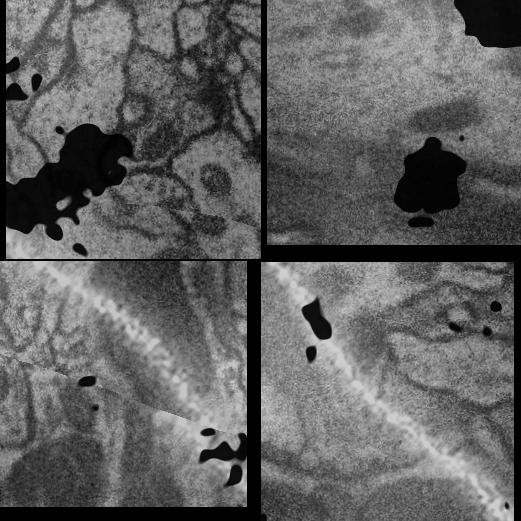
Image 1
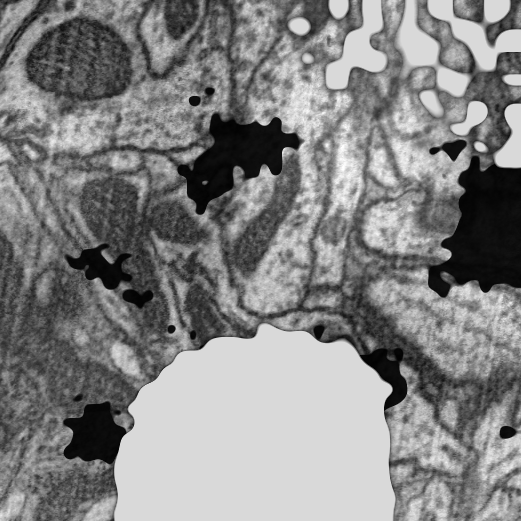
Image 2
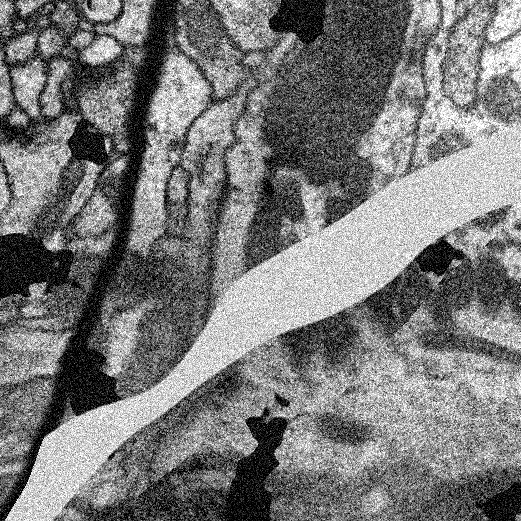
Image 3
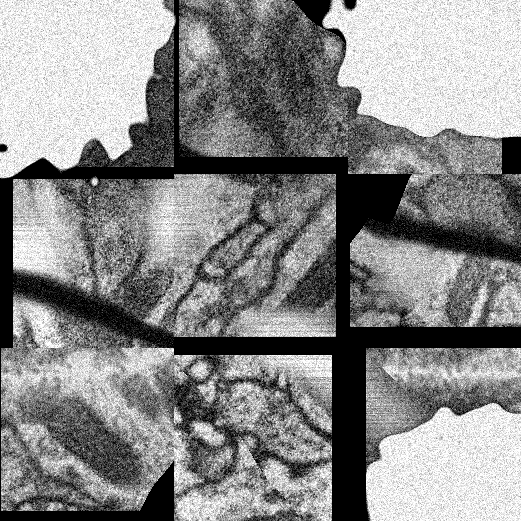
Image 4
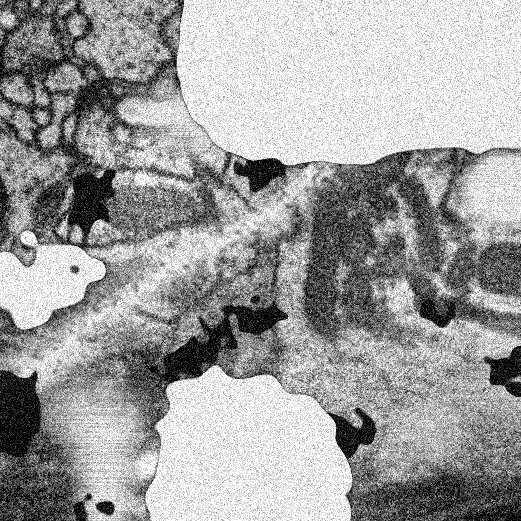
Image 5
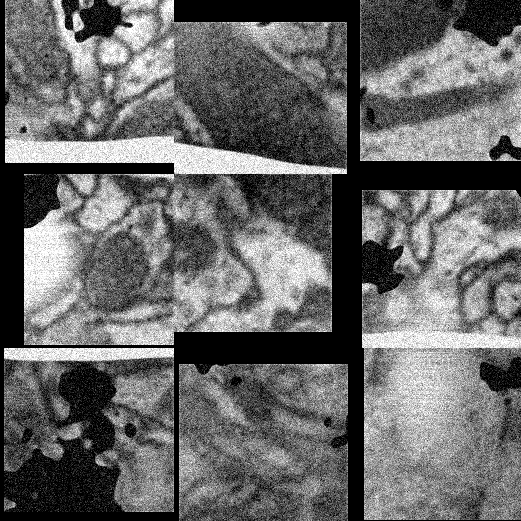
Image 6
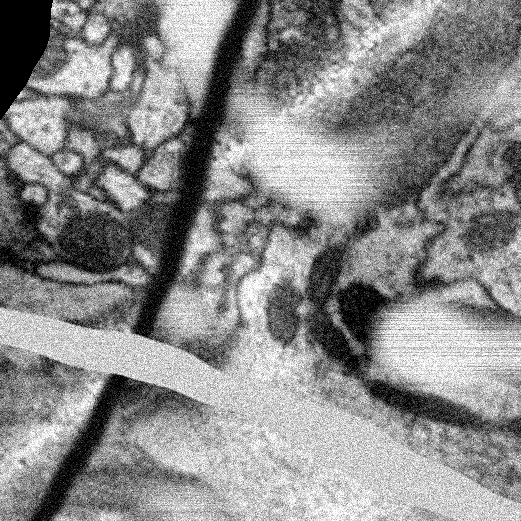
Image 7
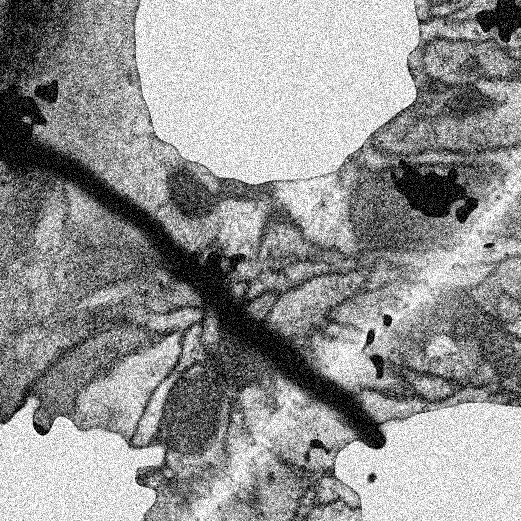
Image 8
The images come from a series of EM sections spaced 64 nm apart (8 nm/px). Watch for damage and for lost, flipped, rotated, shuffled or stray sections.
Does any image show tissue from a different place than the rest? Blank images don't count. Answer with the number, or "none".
2

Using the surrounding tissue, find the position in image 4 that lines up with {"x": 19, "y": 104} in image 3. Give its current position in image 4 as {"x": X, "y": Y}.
{"x": 379, "y": 311}

